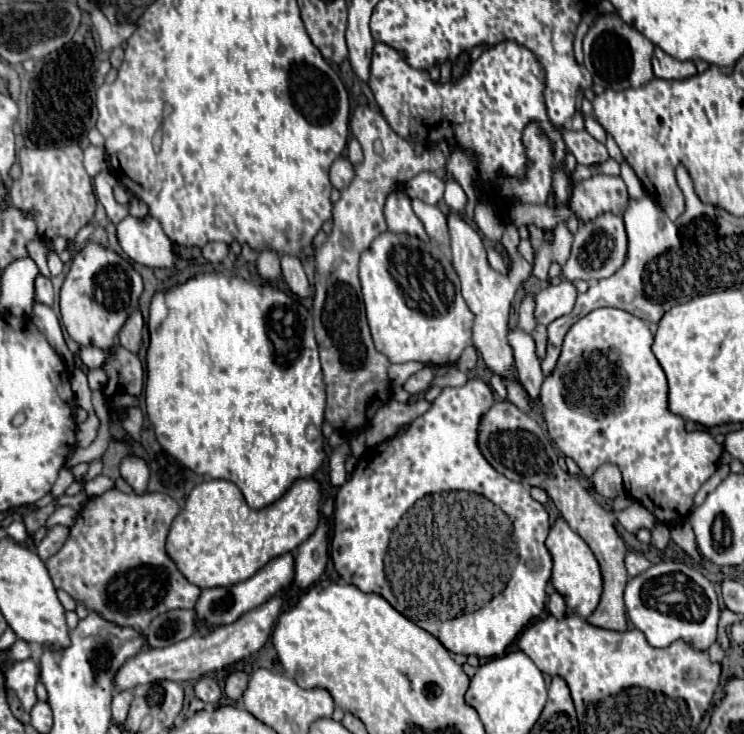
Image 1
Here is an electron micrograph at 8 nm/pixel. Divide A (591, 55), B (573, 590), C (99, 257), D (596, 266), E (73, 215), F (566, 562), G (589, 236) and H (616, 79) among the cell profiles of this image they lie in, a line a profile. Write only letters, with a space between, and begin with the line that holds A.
A H
B F
C
D G
E

